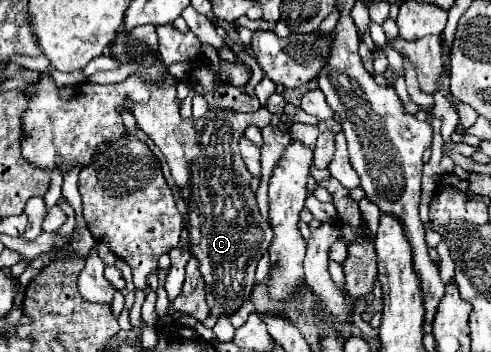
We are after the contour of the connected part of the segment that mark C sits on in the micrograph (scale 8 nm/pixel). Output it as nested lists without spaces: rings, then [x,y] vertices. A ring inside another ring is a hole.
[[[139,25],[131,31],[117,31],[115,39],[109,45],[109,57],[117,59],[119,65],[125,65],[129,61],[137,63],[137,71],[135,75],[145,83],[145,87],[151,91],[151,97],[147,103],[127,103],[127,109],[131,111],[131,115],[137,119],[139,129],[143,129],[153,143],[163,151],[173,179],[175,183],[181,187],[181,193],[185,197],[185,201],[191,199],[197,203],[197,209],[189,213],[189,241],[191,241],[191,253],[193,257],[199,261],[199,271],[205,279],[205,289],[207,289],[207,303],[211,309],[211,317],[203,321],[205,327],[213,327],[217,321],[217,315],[231,315],[233,311],[237,311],[237,307],[241,307],[251,291],[253,291],[253,277],[255,277],[255,267],[259,263],[259,259],[263,257],[263,253],[269,247],[269,239],[271,239],[271,229],[269,223],[263,219],[263,215],[259,213],[257,201],[255,201],[255,193],[251,191],[251,173],[245,167],[241,153],[239,153],[239,137],[243,135],[245,127],[249,125],[269,125],[273,113],[267,111],[265,107],[261,107],[257,113],[235,113],[235,111],[227,111],[227,113],[215,113],[215,125],[207,125],[207,117],[201,119],[183,119],[181,117],[181,99],[177,99],[177,81],[175,77],[169,73],[169,69],[161,63],[159,57],[159,39],[155,33],[153,25]],[[145,55],[153,55],[155,61],[151,67],[143,65]],[[187,163],[193,165],[193,187],[189,189],[187,185]]]

